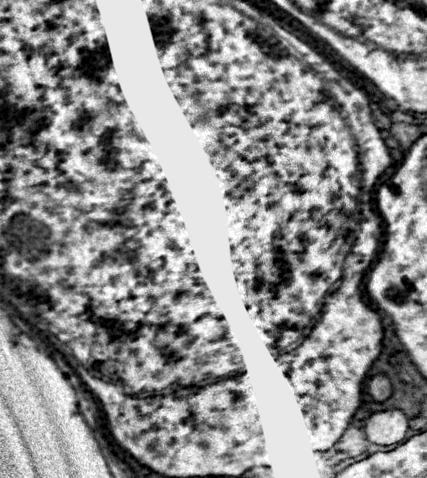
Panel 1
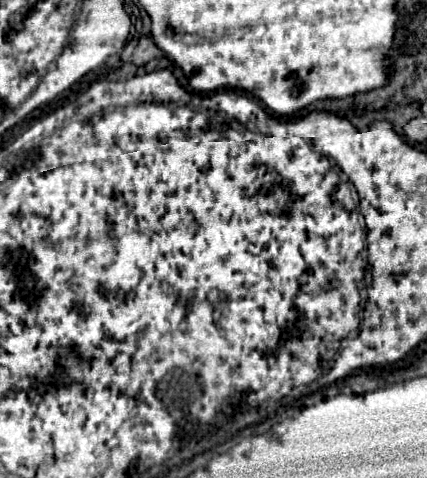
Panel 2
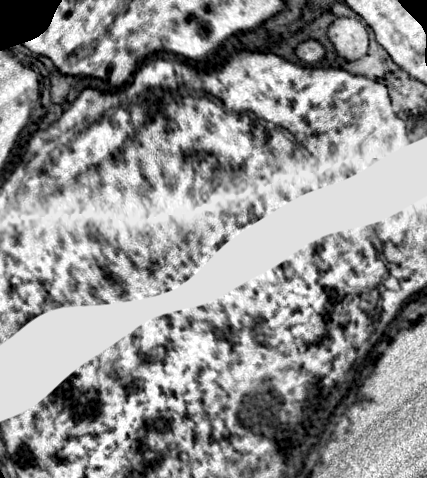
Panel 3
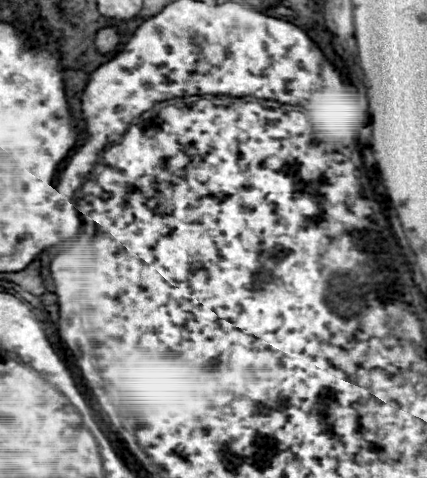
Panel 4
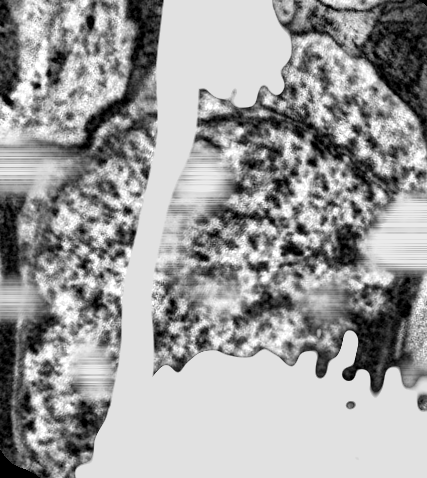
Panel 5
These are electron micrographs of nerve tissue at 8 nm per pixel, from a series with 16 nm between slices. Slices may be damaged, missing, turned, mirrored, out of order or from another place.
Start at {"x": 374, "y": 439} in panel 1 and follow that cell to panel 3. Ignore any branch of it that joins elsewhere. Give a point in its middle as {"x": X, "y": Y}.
{"x": 349, "y": 36}

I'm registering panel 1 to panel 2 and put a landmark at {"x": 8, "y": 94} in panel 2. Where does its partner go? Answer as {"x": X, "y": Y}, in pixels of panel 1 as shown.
{"x": 332, "y": 11}

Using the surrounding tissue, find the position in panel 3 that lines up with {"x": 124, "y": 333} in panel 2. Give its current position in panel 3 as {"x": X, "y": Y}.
{"x": 183, "y": 385}

